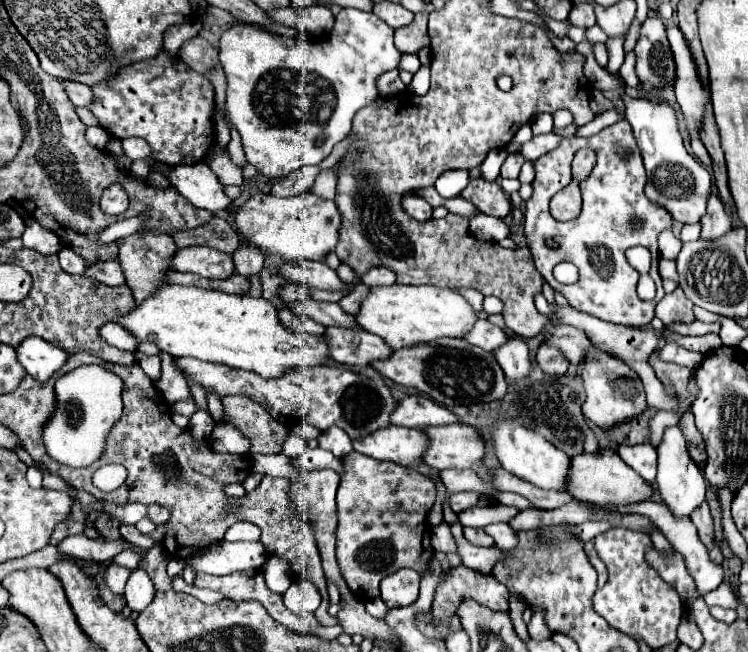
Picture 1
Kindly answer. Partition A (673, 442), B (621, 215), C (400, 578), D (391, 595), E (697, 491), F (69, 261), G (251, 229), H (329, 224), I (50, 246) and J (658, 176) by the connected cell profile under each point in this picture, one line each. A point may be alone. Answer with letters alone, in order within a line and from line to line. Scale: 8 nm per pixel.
A E
B
C D
F
G H
I
J

